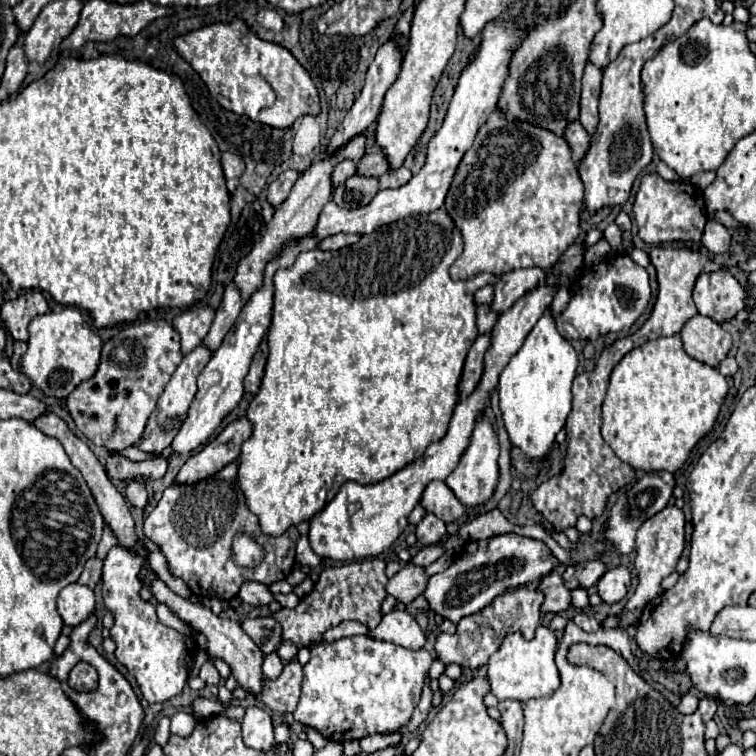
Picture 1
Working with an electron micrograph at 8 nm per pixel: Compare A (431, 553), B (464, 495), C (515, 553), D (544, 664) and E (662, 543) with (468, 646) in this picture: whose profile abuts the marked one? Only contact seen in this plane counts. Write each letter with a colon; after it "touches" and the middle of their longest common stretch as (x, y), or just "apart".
A: apart
B: apart
C: touches (493, 599)
D: touches (512, 633)
E: apart

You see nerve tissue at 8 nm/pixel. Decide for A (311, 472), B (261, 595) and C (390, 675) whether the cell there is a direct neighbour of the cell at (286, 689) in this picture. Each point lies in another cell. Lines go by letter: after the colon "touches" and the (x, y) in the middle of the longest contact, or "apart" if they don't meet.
A: apart
B: apart
C: touches (300, 688)

